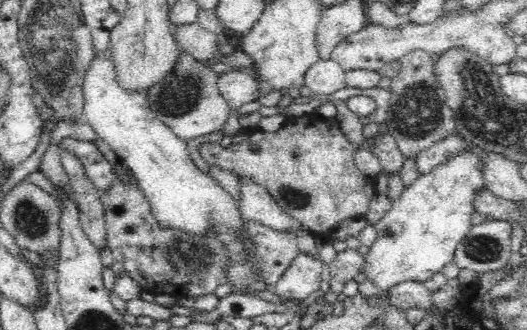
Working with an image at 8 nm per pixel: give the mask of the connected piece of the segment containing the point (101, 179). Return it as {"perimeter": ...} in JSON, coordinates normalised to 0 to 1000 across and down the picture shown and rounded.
{"perimeter":[[[123,415],[123,421],[112,427],[112,442],[118,452],[131,455],[135,467],[142,467],[154,485],[154,497],[161,509],[161,533],[173,545],[173,555],[188,579],[207,579],[211,573],[218,539],[216,515],[180,433]]]}

